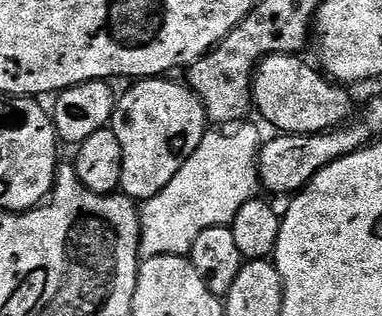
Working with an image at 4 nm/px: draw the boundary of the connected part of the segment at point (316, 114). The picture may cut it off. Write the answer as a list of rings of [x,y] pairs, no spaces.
[[[270,54],[255,67],[251,96],[257,114],[259,110],[269,125],[284,134],[321,134],[344,125],[352,117],[346,89],[303,60],[293,54]]]

